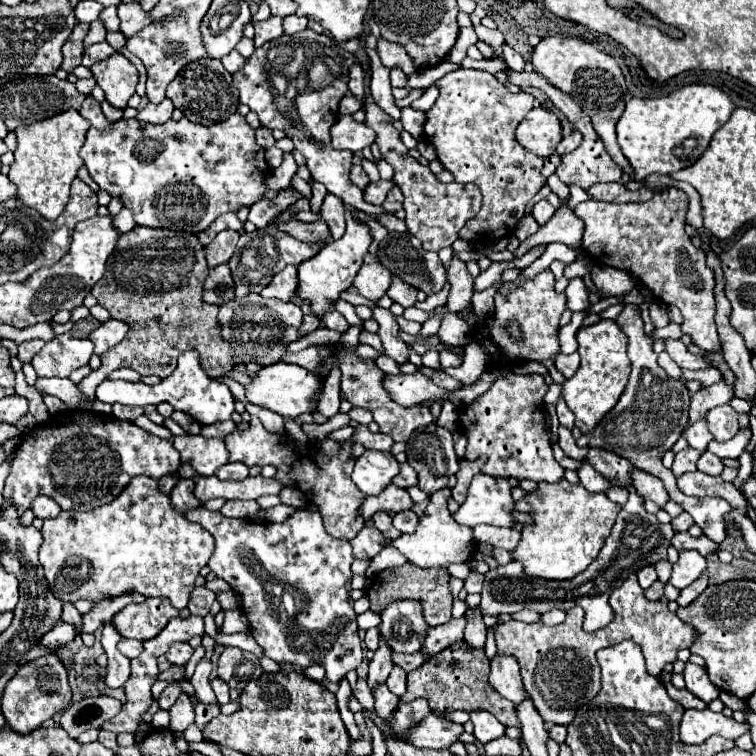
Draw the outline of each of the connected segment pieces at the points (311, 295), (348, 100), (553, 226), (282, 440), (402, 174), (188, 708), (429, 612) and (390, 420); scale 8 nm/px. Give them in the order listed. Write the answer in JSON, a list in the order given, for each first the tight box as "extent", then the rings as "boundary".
[{"extent":[297,210,373,316],"boundary":[[[349,210],[345,212],[345,220],[347,220],[345,234],[339,240],[333,240],[333,242],[325,244],[323,250],[319,250],[317,256],[299,264],[299,268],[297,268],[299,270],[299,290],[297,290],[297,294],[299,294],[299,298],[311,300],[315,316],[321,316],[327,310],[333,310],[329,306],[329,300],[337,300],[339,294],[351,286],[357,270],[363,264],[363,258],[369,250],[369,244],[373,242],[371,230],[365,222],[355,220]]]},{"extent":[339,96,363,114],"boundary":[[[345,96],[341,102],[339,102],[339,114],[353,114],[357,110],[361,110],[363,104],[361,100],[357,100],[355,96]]]},{"extent":[515,202,585,260],"boundary":[[[561,202],[561,208],[553,214],[553,218],[539,228],[537,234],[521,242],[519,250],[515,252],[517,258],[521,258],[527,250],[539,244],[551,244],[551,240],[559,240],[573,248],[577,252],[577,260],[585,260],[585,250],[583,250],[583,220],[579,220],[569,208],[567,202]]]},{"extent":[225,418,365,540],"boundary":[[[251,418],[249,430],[235,430],[229,436],[225,436],[225,446],[231,454],[231,462],[243,462],[245,466],[265,466],[273,464],[277,466],[277,480],[281,480],[285,486],[299,488],[307,494],[309,502],[319,506],[319,512],[325,522],[325,530],[333,538],[341,540],[353,540],[357,532],[365,526],[365,522],[357,516],[357,508],[365,500],[365,494],[357,490],[357,486],[351,480],[353,472],[353,460],[351,460],[351,444],[343,442],[343,450],[337,456],[325,456],[319,452],[313,444],[301,446],[293,438],[285,434],[271,434],[263,428],[259,418]]]},{"extent":[365,98,481,252],"boundary":[[[371,98],[365,104],[365,124],[371,126],[377,134],[375,144],[379,146],[383,160],[387,164],[393,166],[395,174],[393,174],[393,182],[401,188],[403,196],[405,196],[405,224],[407,230],[417,236],[423,244],[425,250],[433,250],[439,252],[445,246],[451,246],[457,240],[457,232],[463,228],[463,224],[473,218],[479,208],[481,208],[481,192],[475,184],[459,184],[459,182],[451,182],[451,184],[443,184],[435,178],[435,174],[419,164],[409,150],[405,148],[405,144],[399,138],[399,132],[393,128],[393,118],[387,116]]]},{"extent":[169,694,195,732],"boundary":[[[181,694],[177,698],[177,702],[171,706],[169,714],[171,714],[169,728],[175,730],[175,732],[183,732],[189,724],[195,722],[195,712],[193,712],[193,706],[191,706],[187,694]]]},{"extent":[369,564,453,626],"boundary":[[[405,564],[401,568],[387,568],[375,576],[371,590],[369,590],[369,600],[371,600],[373,612],[381,612],[391,602],[405,600],[405,598],[423,602],[423,614],[429,626],[439,626],[443,622],[451,620],[453,596],[449,592],[449,574],[445,568],[419,568],[415,564]]]},{"extent":[323,348,433,442],"boundary":[[[339,348],[331,350],[331,356],[323,360],[323,370],[331,372],[333,368],[341,370],[341,392],[343,396],[353,404],[353,406],[361,406],[367,408],[373,414],[373,420],[379,424],[379,432],[389,434],[395,442],[407,442],[407,438],[411,436],[413,430],[423,428],[433,424],[433,414],[427,406],[409,406],[403,408],[399,406],[385,390],[383,390],[383,370],[375,364],[375,360],[363,360],[355,354],[355,350],[347,350],[345,354],[341,354]]]}]

